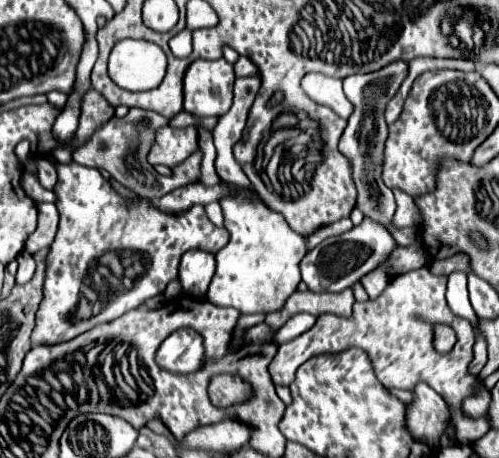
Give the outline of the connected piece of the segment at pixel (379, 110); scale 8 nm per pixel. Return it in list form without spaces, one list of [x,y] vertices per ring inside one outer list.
[[[395,61],[387,67],[367,73],[367,75],[351,75],[343,79],[343,91],[347,99],[353,103],[353,113],[347,121],[347,127],[339,141],[339,151],[349,159],[353,181],[357,187],[357,209],[369,217],[371,221],[383,225],[389,233],[399,233],[403,229],[393,227],[393,213],[395,213],[395,199],[393,191],[383,183],[381,169],[383,169],[383,149],[387,141],[387,121],[385,121],[385,107],[399,91],[401,83],[409,75],[407,61]]]

